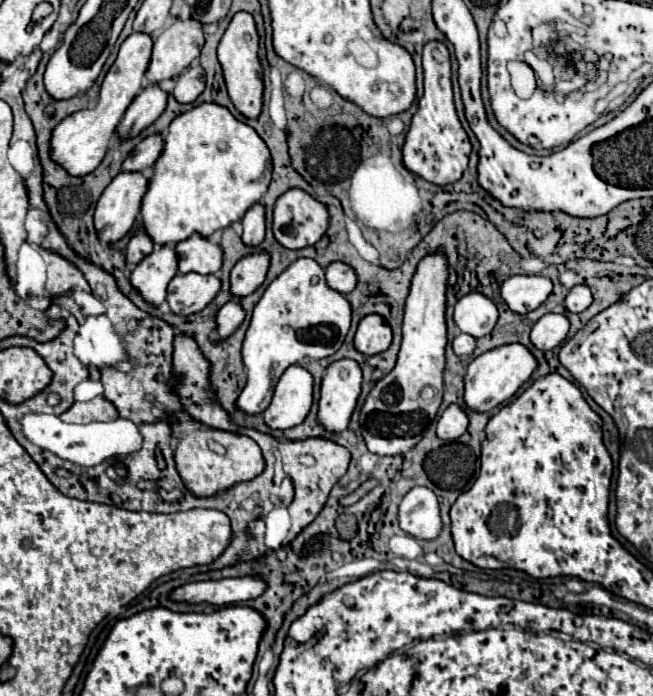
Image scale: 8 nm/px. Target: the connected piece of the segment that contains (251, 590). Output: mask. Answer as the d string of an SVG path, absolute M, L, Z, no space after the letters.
M246 575L236 579L198 581L188 583L172 591L174 601L188 603L212 603L212 605L234 605L260 597L266 591L266 581L260 575Z

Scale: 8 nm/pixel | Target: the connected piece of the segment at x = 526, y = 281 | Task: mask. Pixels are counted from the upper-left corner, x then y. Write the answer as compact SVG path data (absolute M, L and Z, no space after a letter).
M514 275L502 283L500 293L512 313L526 315L548 299L552 293L552 281L542 275Z

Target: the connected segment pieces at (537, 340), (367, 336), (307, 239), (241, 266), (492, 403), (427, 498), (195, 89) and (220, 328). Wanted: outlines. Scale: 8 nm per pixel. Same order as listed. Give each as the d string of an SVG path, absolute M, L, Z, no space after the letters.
M548 313L542 319L538 319L536 325L532 327L530 341L536 349L554 349L566 339L568 329L570 329L570 323L564 315Z
M366 315L354 335L356 351L364 355L378 355L392 343L392 329L380 315Z
M290 189L274 205L272 233L286 249L304 249L322 239L328 225L328 213L322 203L304 193Z
M254 253L254 255L242 257L242 261L238 261L230 273L232 297L242 299L254 293L266 279L268 265L270 265L270 257L266 257L266 253Z
M502 345L502 349L490 349L476 357L464 375L464 403L468 409L486 413L500 403L508 401L534 373L536 369L534 355L524 345Z
M414 487L408 491L400 503L398 521L400 529L416 539L436 539L442 531L436 495L428 487Z
M192 65L186 71L180 73L176 87L174 87L174 99L178 103L194 103L196 97L204 91L204 73L200 65Z
M228 301L216 315L216 341L228 339L244 321L244 309L236 301Z

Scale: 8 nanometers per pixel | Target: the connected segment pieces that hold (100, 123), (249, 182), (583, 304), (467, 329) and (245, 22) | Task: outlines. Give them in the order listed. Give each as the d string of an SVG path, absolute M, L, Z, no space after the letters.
M132 33L120 45L118 57L102 81L96 107L68 115L52 129L50 159L60 167L64 167L72 177L84 177L102 163L104 153L108 149L108 141L116 131L116 125L120 123L124 111L128 109L128 105L142 87L146 65L150 63L150 49L152 49L152 39L148 35Z
M202 103L170 123L164 137L164 149L154 165L154 175L148 181L148 189L142 199L142 225L154 245L176 245L190 235L198 233L202 237L212 237L218 229L226 229L240 221L244 213L256 205L270 185L272 165L270 151L258 133L232 117L226 107L214 103Z
M576 285L566 295L564 303L566 303L566 309L570 313L582 313L592 303L592 293L590 293L590 289L586 285Z
M468 293L456 303L454 323L462 333L472 337L488 335L498 321L496 305L482 293Z
M236 13L218 45L218 61L224 71L228 97L234 107L248 119L256 119L262 111L262 67L258 61L258 31L250 13Z

